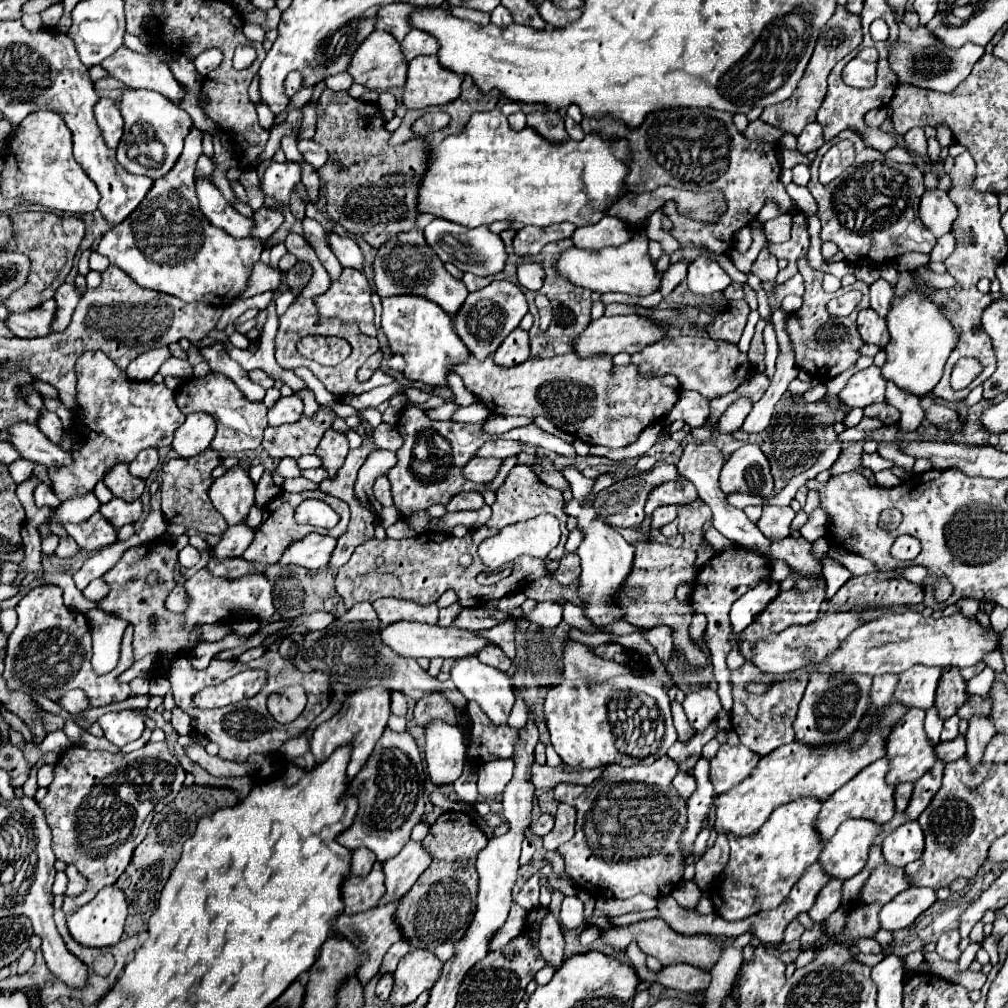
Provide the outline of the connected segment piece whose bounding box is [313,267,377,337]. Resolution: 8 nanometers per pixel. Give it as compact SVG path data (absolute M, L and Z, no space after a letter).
M345 267L339 279L331 281L331 287L313 297L317 313L321 319L341 319L343 323L355 323L359 331L367 337L377 337L377 327L373 323L373 287L367 277Z

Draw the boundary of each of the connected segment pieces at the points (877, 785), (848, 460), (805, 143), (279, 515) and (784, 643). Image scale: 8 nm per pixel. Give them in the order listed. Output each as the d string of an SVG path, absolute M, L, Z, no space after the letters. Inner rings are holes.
M883 757L875 763L871 763L869 767L865 767L863 771L859 771L849 783L845 783L841 789L837 789L821 807L821 815L819 815L819 831L823 833L823 839L831 839L837 831L837 827L847 821L849 817L863 817L863 819L873 819L879 823L887 823L891 821L891 817L895 815L895 803L893 803L893 793L895 793L895 785L889 785L885 781L889 771L889 759Z
M843 449L841 455L837 457L837 461L829 467L831 475L841 475L841 473L847 473L847 471L859 471L867 479L873 477L873 471L869 467L861 465L861 455L863 455L861 449L853 449L851 453L849 453L849 449Z
M813 121L813 123L809 123L809 125L803 129L803 133L799 135L799 153L817 151L823 143L825 143L825 137L823 137L821 123Z
M317 489L317 491L303 491L303 493L287 493L287 491L283 491L283 493L279 493L271 503L267 503L267 505L263 507L263 521L261 521L261 525L257 527L257 535L255 535L253 543L249 545L249 549L243 553L243 557L249 559L249 561L275 563L275 561L279 559L281 551L283 551L291 541L297 541L297 539L301 539L303 535L311 533L311 531L317 531L317 533L323 533L323 535L329 535L329 537L335 537L335 539L337 539L341 533L347 531L349 519L351 519L349 505L345 505L345 501L341 501L341 499L333 497L333 495L327 495L327 493L319 491L319 489ZM303 499L321 499L321 501L325 501L332 509L341 515L339 525L333 527L333 529L321 529L321 527L313 527L313 525L299 525L299 523L295 523L293 513L295 513L295 507L297 507Z
M839 611L839 613L825 613L819 619L815 619L809 625L793 625L781 633L773 633L761 643L757 643L757 653L753 657L753 663L767 673L773 675L783 675L783 673L793 673L801 667L821 663L827 659L837 647L847 639L851 631L861 627L865 621L861 619L861 613L855 611Z

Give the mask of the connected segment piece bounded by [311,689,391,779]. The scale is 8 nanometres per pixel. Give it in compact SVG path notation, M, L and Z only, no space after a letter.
M383 689L383 691L375 691L375 693L361 693L361 691L353 691L345 697L341 709L337 715L333 715L329 721L321 723L315 731L313 731L313 739L311 739L311 755L315 763L321 763L323 759L329 757L329 753L333 753L339 745L345 743L353 743L353 753L351 753L351 761L349 761L349 769L347 775L349 779L353 779L359 769L365 765L367 757L371 755L375 743L379 741L379 737L383 735L387 721L389 721L389 707L391 707L391 691Z

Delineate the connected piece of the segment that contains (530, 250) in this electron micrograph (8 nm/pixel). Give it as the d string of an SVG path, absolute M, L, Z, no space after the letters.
M557 223L549 227L537 227L537 225L525 225L517 231L513 239L513 251L518 256L536 255L551 241L567 239L571 237L575 225L571 223Z

